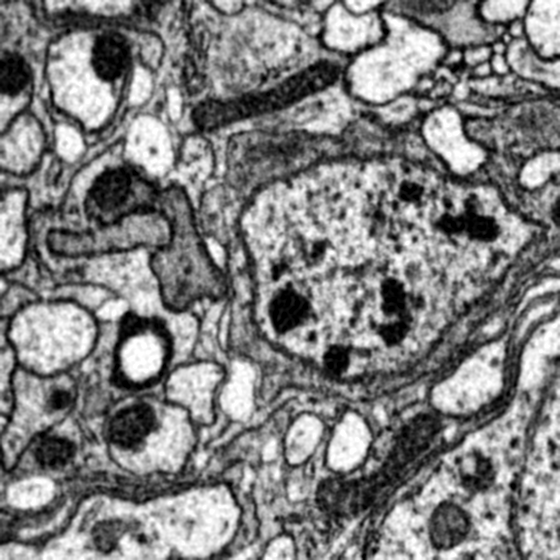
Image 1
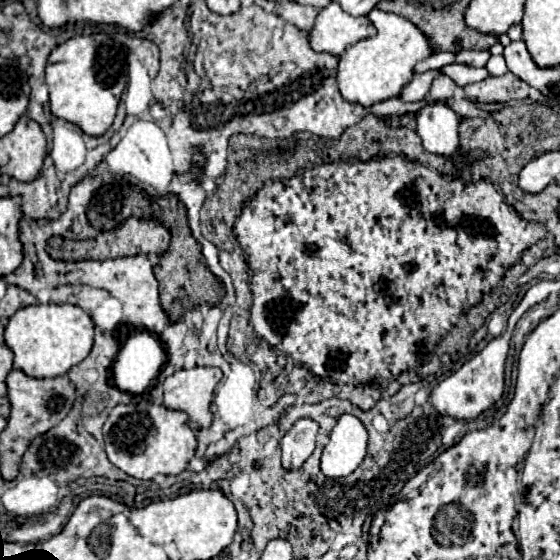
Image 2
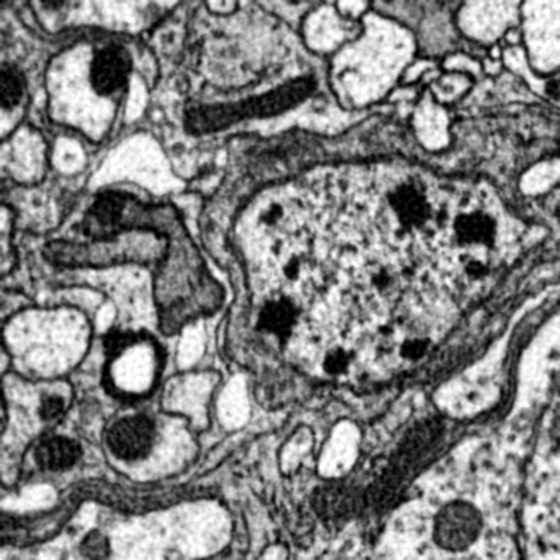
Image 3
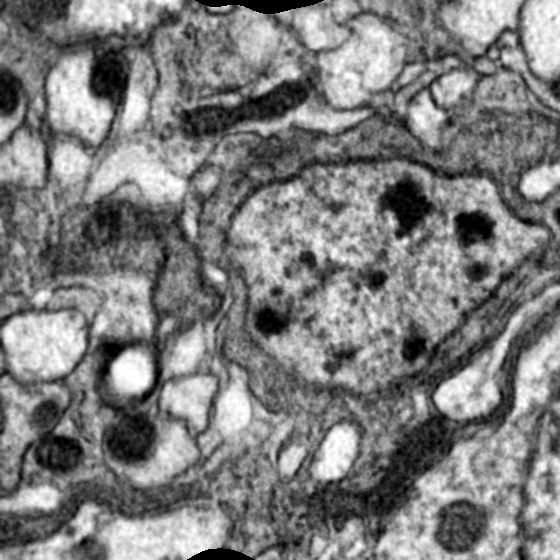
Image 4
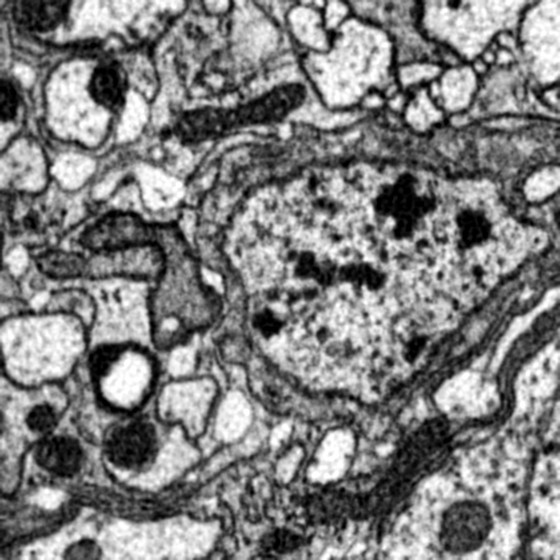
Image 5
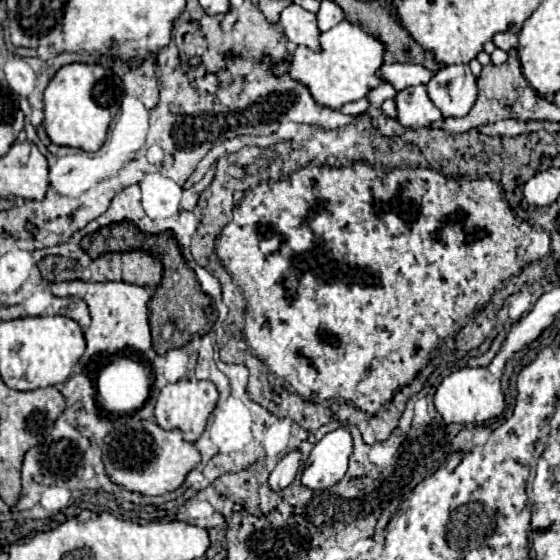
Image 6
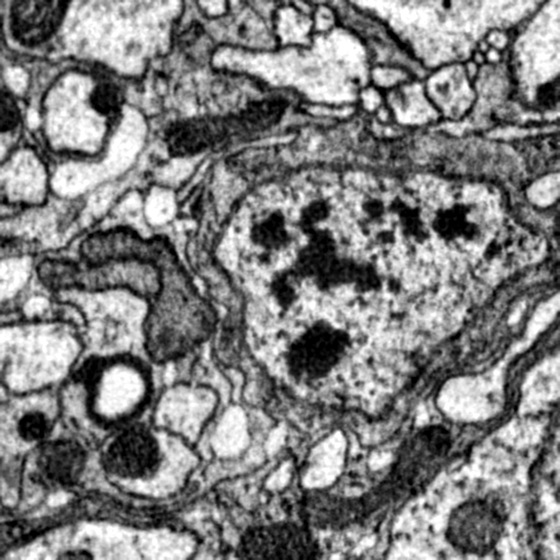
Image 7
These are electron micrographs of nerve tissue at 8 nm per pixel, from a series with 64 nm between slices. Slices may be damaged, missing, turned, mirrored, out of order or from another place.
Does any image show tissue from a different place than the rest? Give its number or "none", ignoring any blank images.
none

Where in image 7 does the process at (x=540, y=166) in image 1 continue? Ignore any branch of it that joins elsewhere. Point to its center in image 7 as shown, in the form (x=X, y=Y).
(x=543, y=193)

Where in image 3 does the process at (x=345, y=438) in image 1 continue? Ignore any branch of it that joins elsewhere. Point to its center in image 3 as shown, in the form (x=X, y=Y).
(x=341, y=451)

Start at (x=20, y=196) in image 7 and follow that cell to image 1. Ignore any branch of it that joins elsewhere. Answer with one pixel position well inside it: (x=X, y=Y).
(x=18, y=151)

